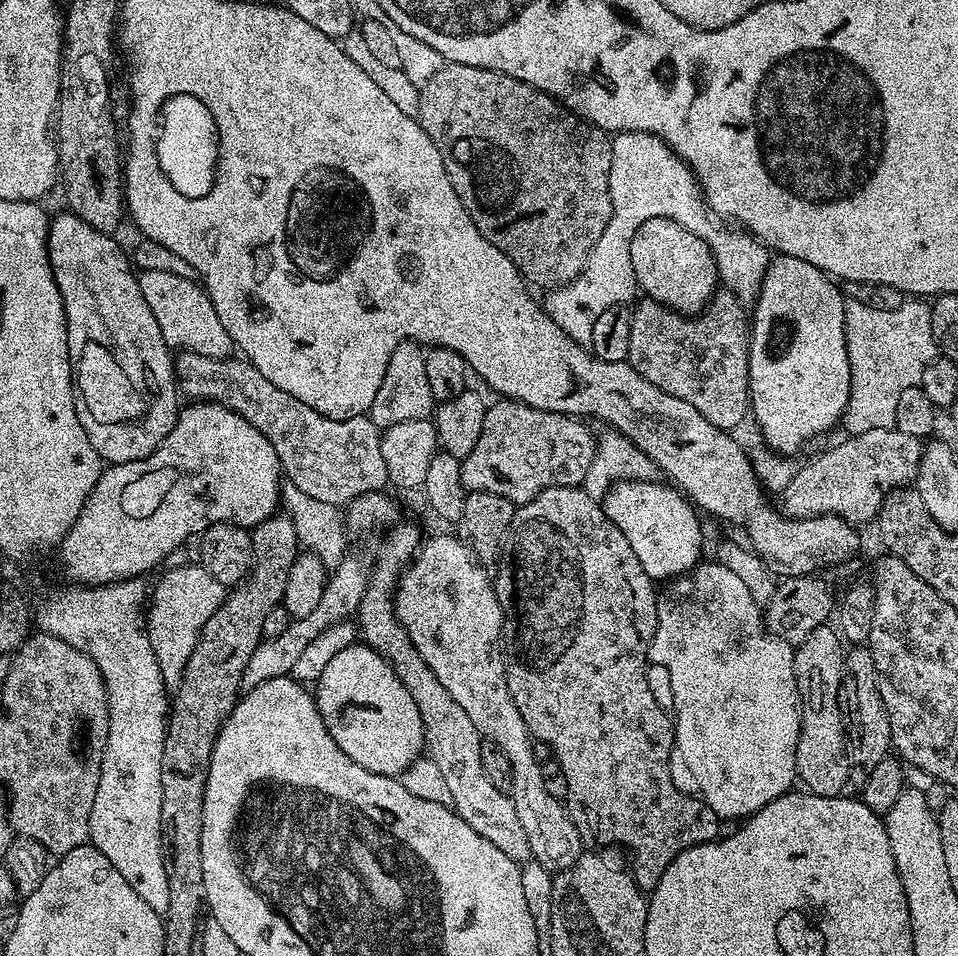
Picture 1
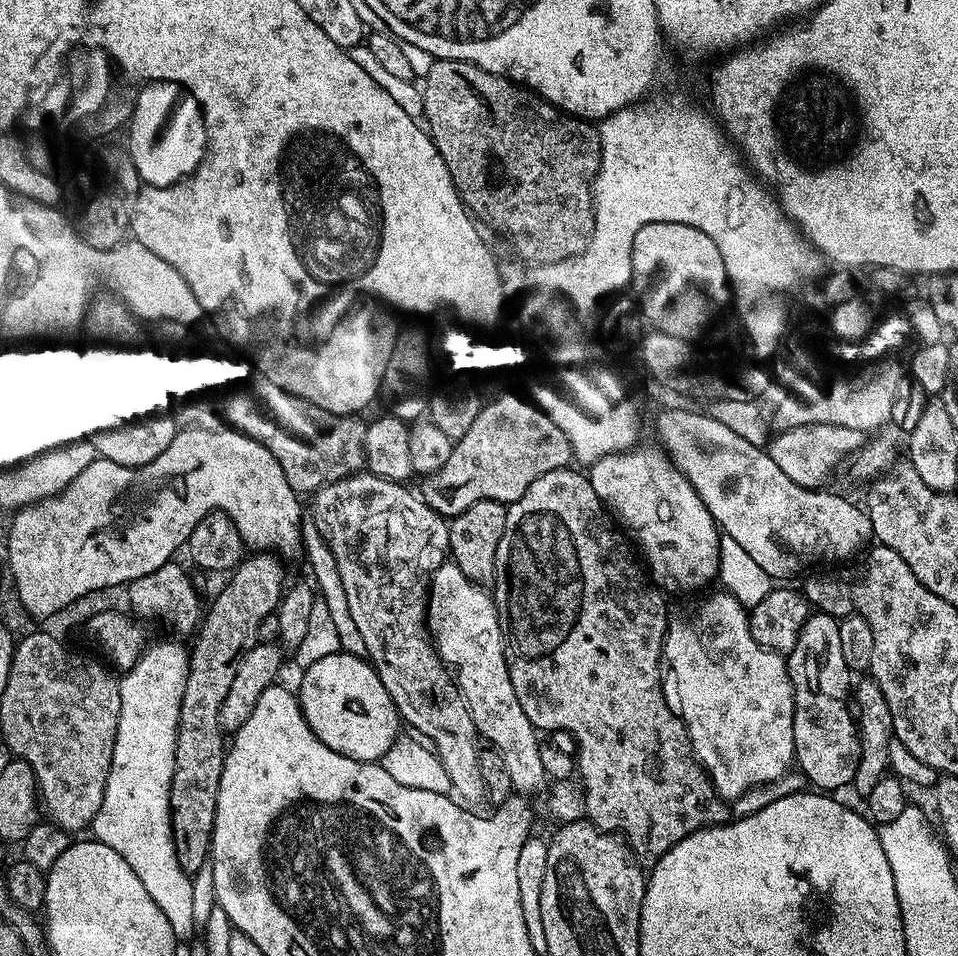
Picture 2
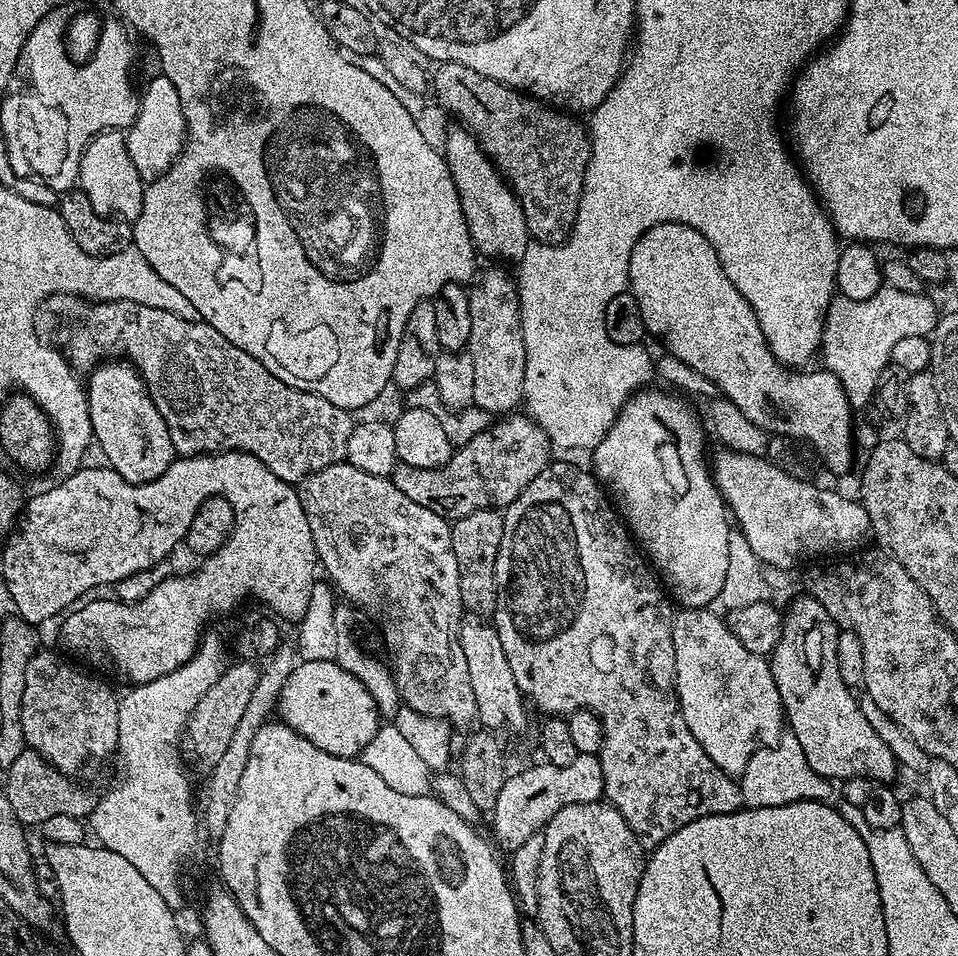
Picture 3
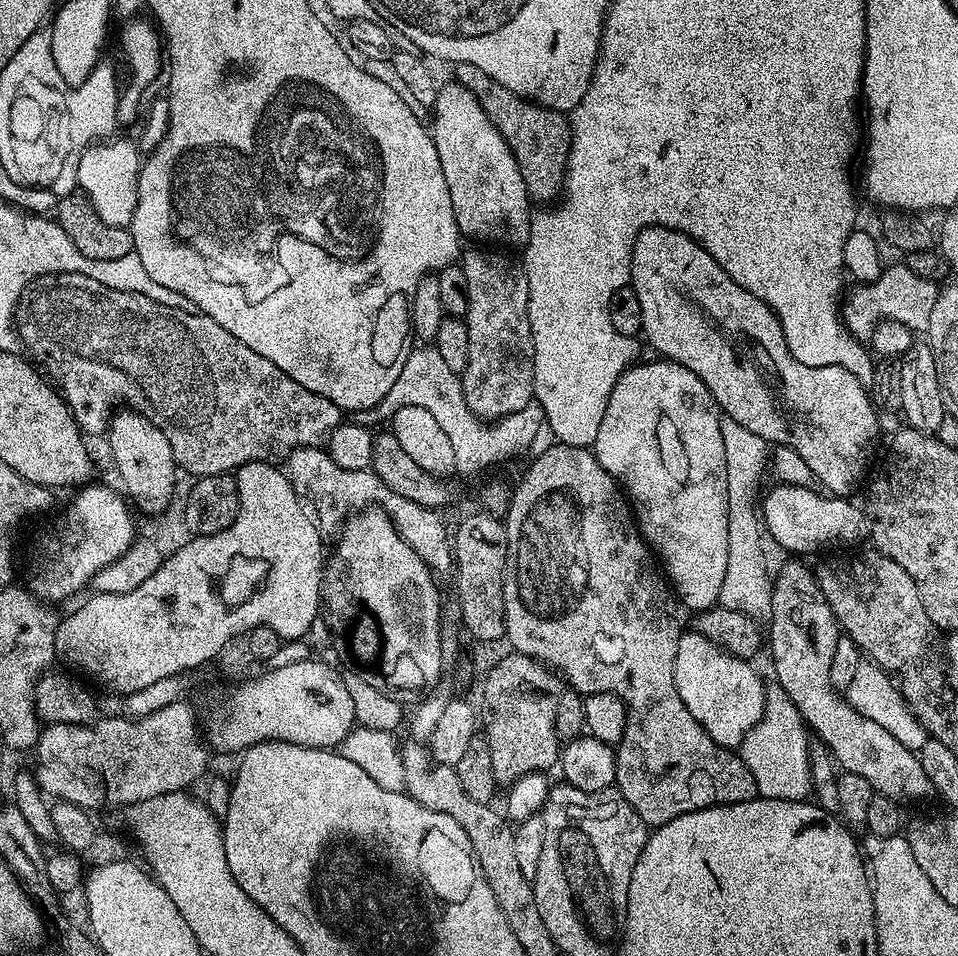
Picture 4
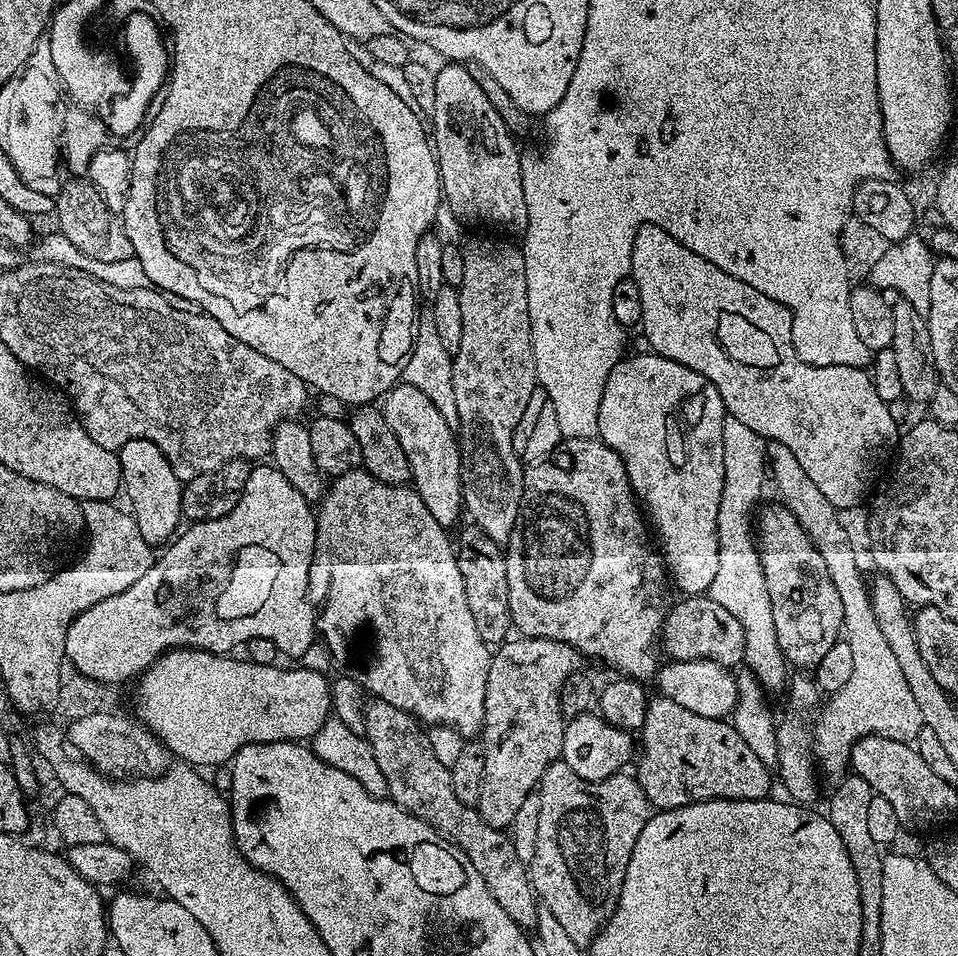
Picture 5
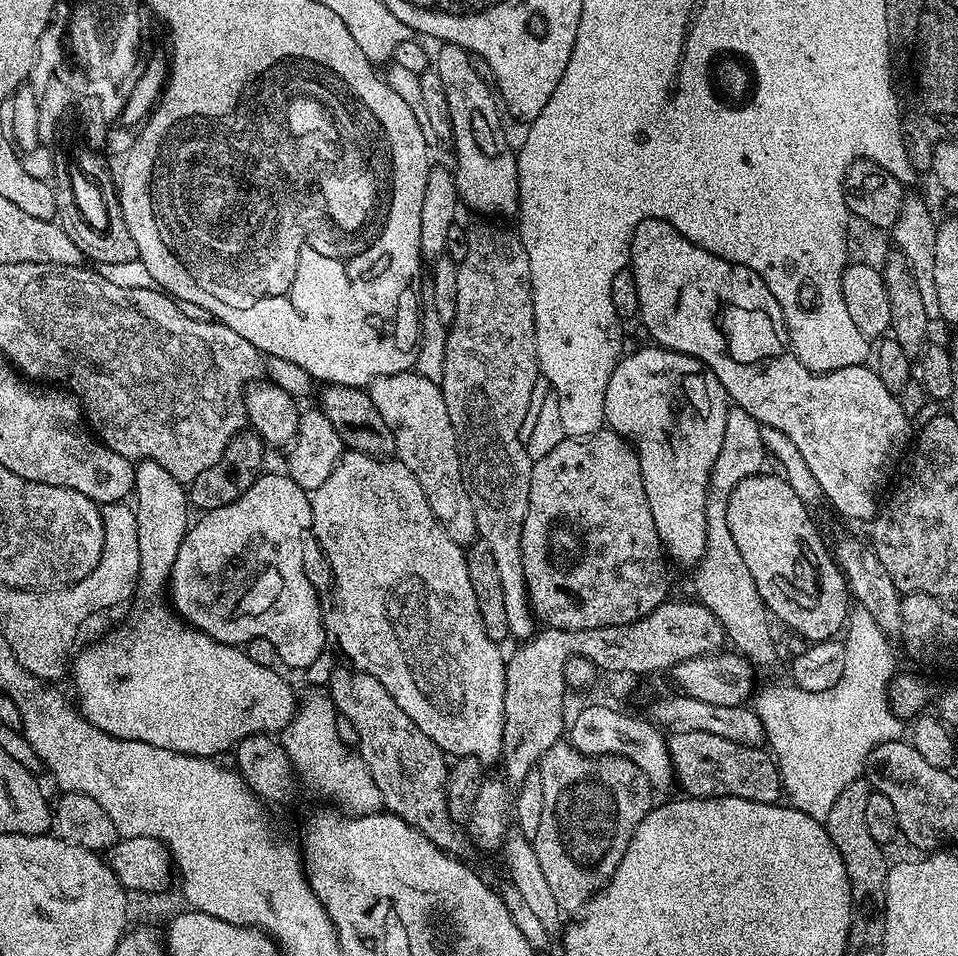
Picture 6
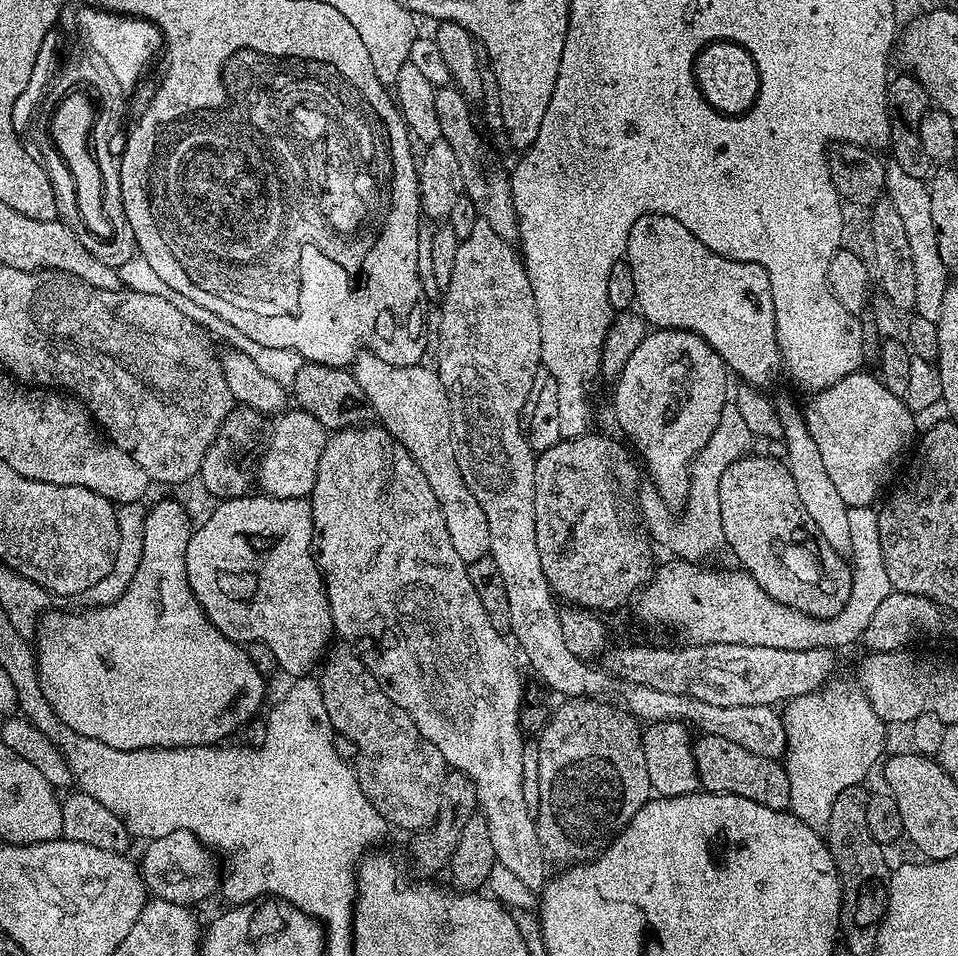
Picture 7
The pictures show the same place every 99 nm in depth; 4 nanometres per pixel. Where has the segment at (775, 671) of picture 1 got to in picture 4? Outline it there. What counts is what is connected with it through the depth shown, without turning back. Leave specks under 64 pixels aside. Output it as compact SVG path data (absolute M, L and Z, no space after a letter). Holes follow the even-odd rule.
M685 631L678 642L678 654L674 658L674 686L678 690L678 698L682 698L686 710L694 714L706 734L710 734L710 738L723 748L739 749L747 732L763 718L766 684L764 680L760 681L759 674L752 667L749 661L730 655L698 631Z

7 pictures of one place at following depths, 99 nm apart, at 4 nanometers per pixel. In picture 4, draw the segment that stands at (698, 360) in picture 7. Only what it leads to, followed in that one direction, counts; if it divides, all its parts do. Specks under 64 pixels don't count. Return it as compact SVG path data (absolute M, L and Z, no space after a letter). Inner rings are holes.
M652 359L656 360L650 361L649 364L633 363L621 374L618 382L614 382L614 390L610 390L610 402L606 402L606 414L602 414L602 426L598 426L598 438L594 445L594 451L601 466L616 479L617 484L620 485L621 489L626 490L630 497L630 507L634 513L636 526L639 528L645 544L651 547L675 599L683 607L685 604L692 611L692 614L699 614L708 608L717 607L722 590L722 581L726 579L728 487L726 486L726 449L722 447L722 430L720 429L722 413L716 405L715 398L710 394L710 390L706 390L702 378L698 378L698 374L694 374L694 370L686 370L686 366L676 364L672 360Z

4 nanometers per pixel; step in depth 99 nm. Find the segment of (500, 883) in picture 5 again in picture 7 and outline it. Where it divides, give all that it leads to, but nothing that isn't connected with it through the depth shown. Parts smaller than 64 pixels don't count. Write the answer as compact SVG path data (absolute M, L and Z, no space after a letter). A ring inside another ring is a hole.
M343 642L333 643L323 657L319 672L322 702L326 702L326 714L330 714L332 731L345 736L356 747L354 771L358 786L362 786L362 794L370 798L370 806L374 806L374 810L382 814L385 825L405 828L408 834L436 823L440 815L440 784L446 775L446 765L438 746L429 742L420 733L410 714L406 714L402 706L398 706L384 693L384 687L377 682L374 674L370 674L358 653L353 652L349 645Z

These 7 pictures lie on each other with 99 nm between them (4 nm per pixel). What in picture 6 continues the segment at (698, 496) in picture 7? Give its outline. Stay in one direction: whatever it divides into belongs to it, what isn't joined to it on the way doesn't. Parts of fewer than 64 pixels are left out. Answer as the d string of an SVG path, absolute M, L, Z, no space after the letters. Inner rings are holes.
M735 406L729 407L726 414L726 434L722 438L722 450L718 450L718 462L714 462L710 482L708 483L708 501L706 518L708 519L708 541L700 563L695 565L696 593L695 599L717 616L724 627L727 643L745 660L753 665L772 664L776 660L776 640L772 637L773 617L746 570L742 554L738 554L738 545L726 526L726 506L734 486L746 478L757 475L766 461L762 442L761 425L746 410Z

